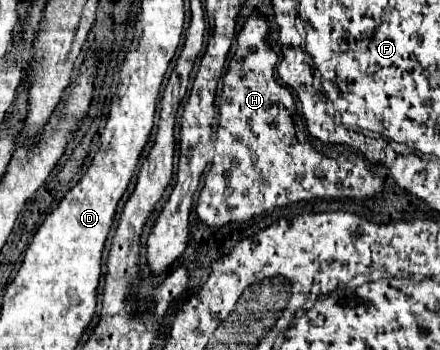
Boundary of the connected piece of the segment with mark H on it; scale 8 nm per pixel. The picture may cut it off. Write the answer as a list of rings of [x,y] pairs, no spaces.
[[[250,16],[244,22],[244,28],[238,32],[238,48],[234,58],[230,60],[228,72],[224,76],[222,96],[220,96],[220,126],[218,126],[218,146],[216,156],[210,166],[210,172],[204,174],[204,188],[198,200],[198,218],[206,226],[222,228],[228,222],[246,222],[252,216],[264,214],[278,206],[286,206],[292,202],[308,200],[308,198],[372,198],[382,190],[382,180],[374,176],[362,154],[346,152],[338,158],[328,158],[324,152],[304,150],[294,134],[296,106],[284,106],[284,102],[292,102],[292,94],[284,88],[276,76],[276,60],[278,56],[266,44],[268,20],[264,16]]]

